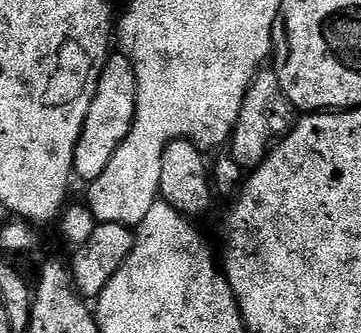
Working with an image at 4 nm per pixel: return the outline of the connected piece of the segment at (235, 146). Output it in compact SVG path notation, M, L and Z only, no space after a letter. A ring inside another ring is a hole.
M261 69L254 77L250 89L246 89L246 97L242 101L242 109L238 113L238 121L232 130L230 154L245 172L255 171L258 165L268 156L269 151L288 134L296 125L298 112L291 101L282 93L282 81L275 70Z

